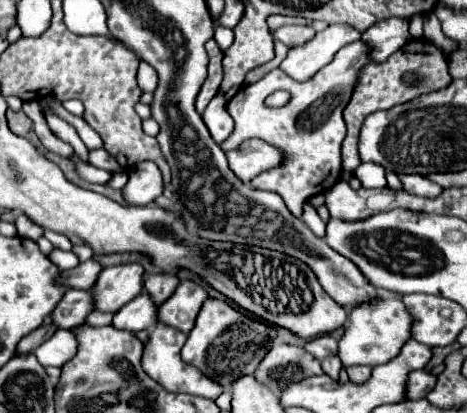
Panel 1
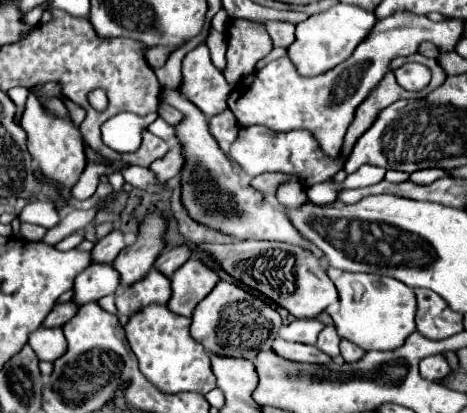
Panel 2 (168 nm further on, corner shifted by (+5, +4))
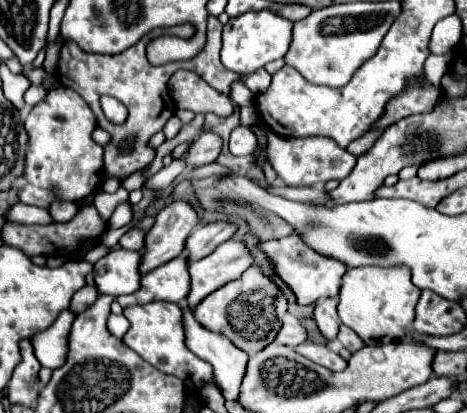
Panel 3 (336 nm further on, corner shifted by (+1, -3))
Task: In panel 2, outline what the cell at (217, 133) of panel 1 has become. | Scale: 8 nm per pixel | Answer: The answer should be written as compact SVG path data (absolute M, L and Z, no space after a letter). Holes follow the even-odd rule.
M224 111L224 113L216 115L216 117L212 117L210 119L210 133L224 147L234 143L238 133L240 133L240 127L238 127L238 121L236 121L234 113L232 111Z

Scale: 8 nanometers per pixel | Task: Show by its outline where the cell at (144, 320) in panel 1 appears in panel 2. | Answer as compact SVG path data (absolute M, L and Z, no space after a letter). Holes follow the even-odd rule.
M152 267L144 279L122 289L122 293L116 297L116 309L118 313L130 317L134 311L144 309L144 305L168 303L170 295L170 279Z

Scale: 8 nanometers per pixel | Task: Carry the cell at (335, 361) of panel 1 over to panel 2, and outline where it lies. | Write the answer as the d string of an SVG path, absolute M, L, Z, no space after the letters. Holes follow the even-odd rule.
M326 325L326 327L320 331L320 335L318 335L316 347L320 347L320 351L328 353L330 357L336 357L336 355L340 353L338 343L340 343L340 337L338 337L338 333L336 333L336 327L334 327L334 325Z

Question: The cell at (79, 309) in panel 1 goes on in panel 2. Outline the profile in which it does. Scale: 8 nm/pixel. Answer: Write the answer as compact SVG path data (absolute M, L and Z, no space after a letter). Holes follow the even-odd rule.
M90 263L74 283L74 301L84 305L114 293L120 287L120 273L112 263Z

